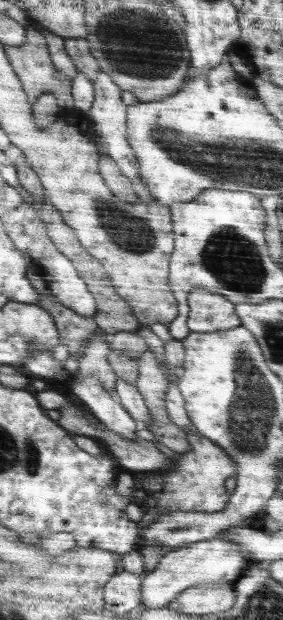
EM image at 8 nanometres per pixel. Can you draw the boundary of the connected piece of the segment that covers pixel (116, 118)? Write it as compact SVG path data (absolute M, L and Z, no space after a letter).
M104 71L97 74L94 81L94 101L89 111L90 118L99 127L99 135L102 136L103 141L106 143L108 155L117 164L121 173L129 179L132 183L135 193L141 202L157 202L156 199L148 191L148 187L140 180L138 172L139 164L137 158L127 141L128 129L126 125L128 106L125 105L123 100L123 91L119 89L113 80Z

